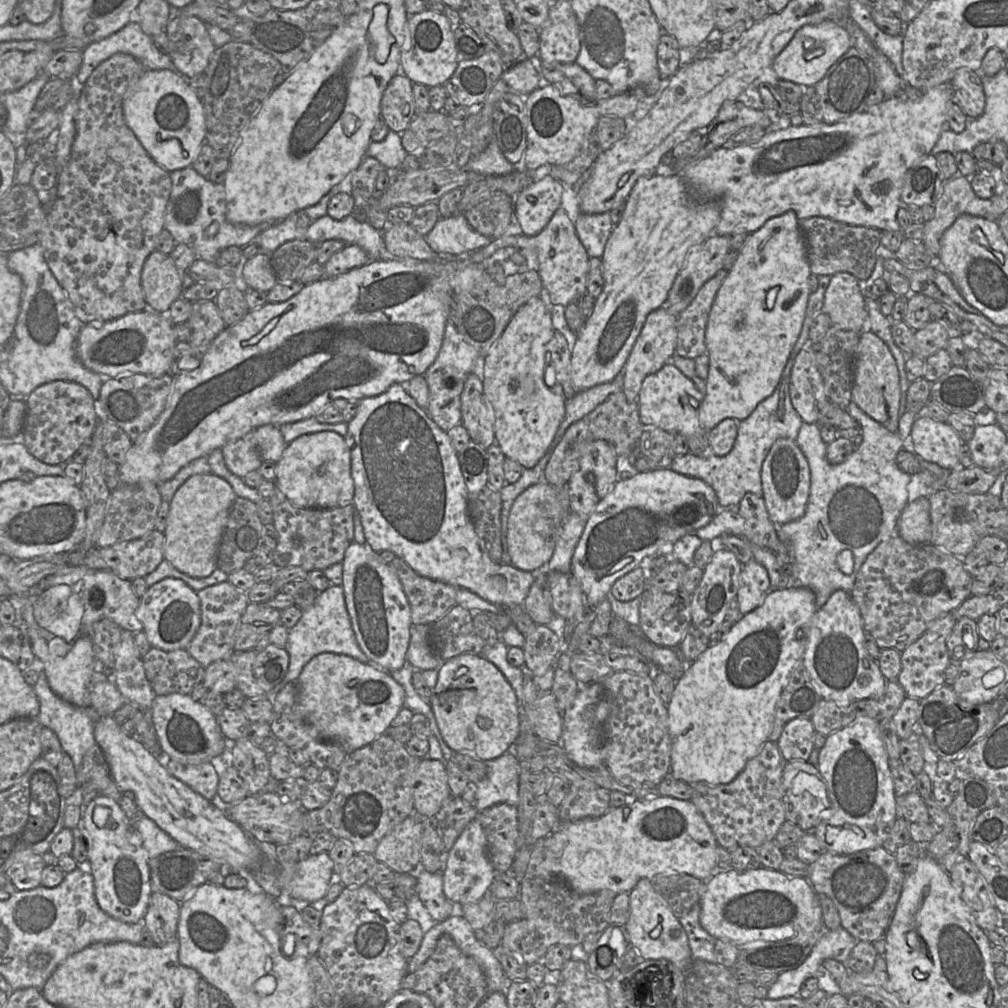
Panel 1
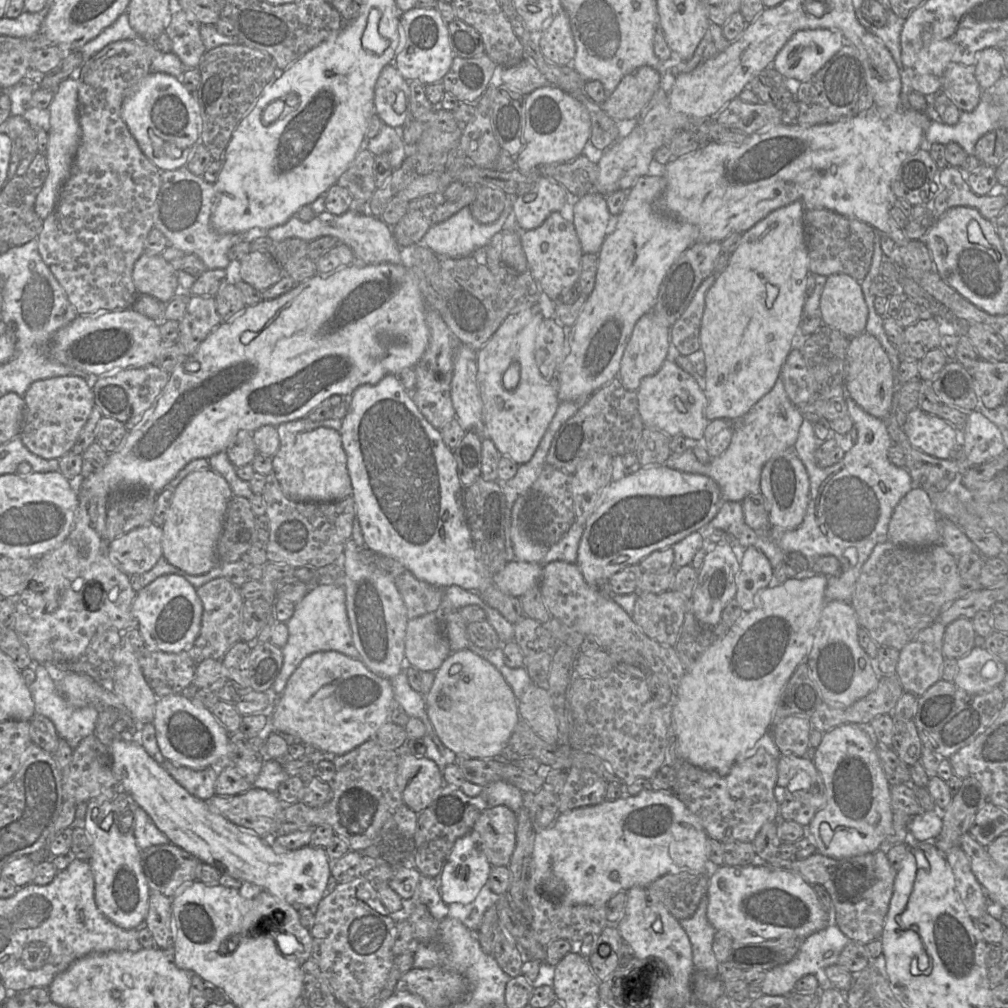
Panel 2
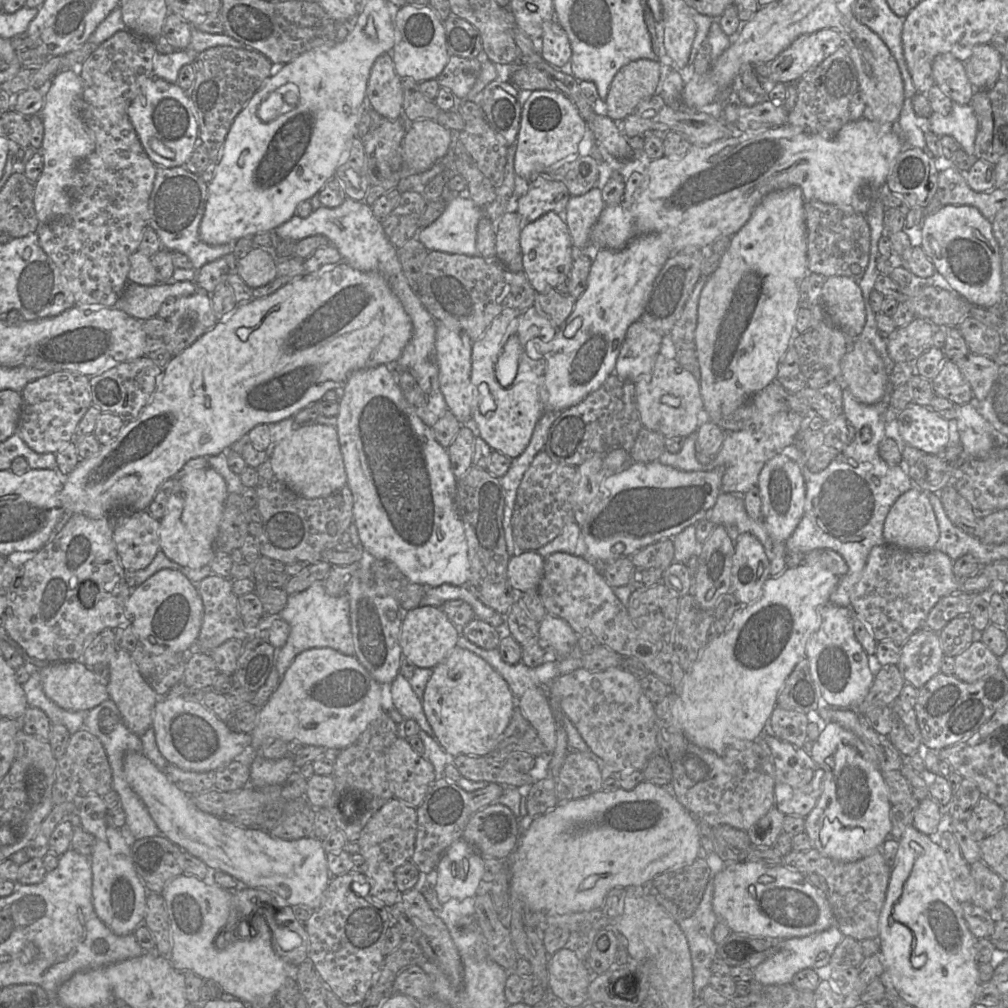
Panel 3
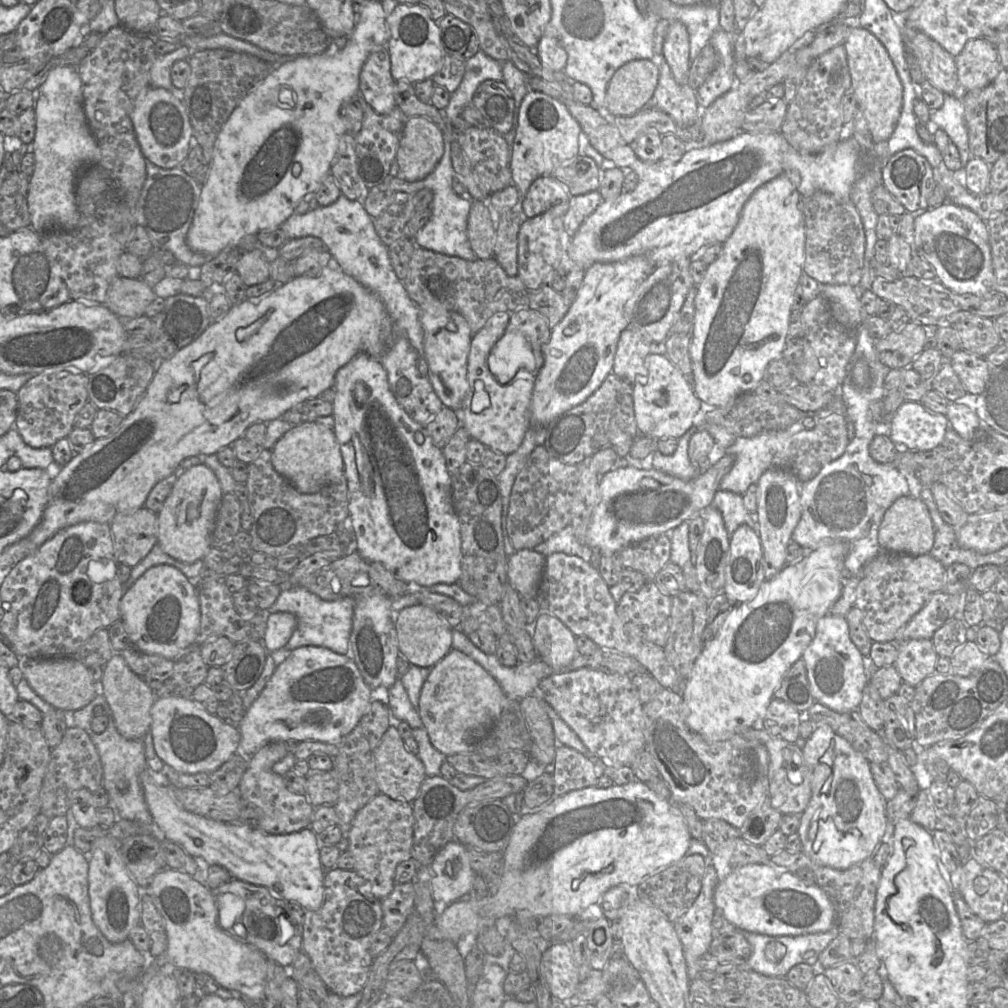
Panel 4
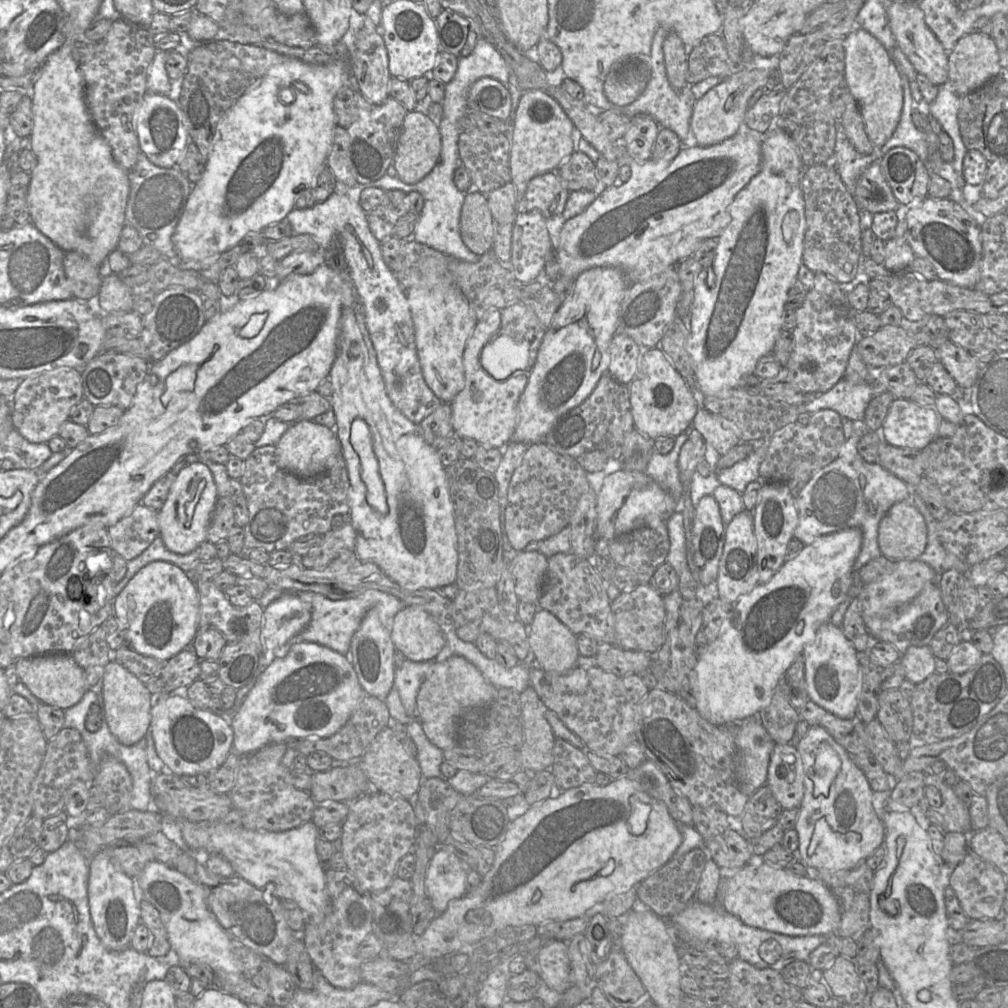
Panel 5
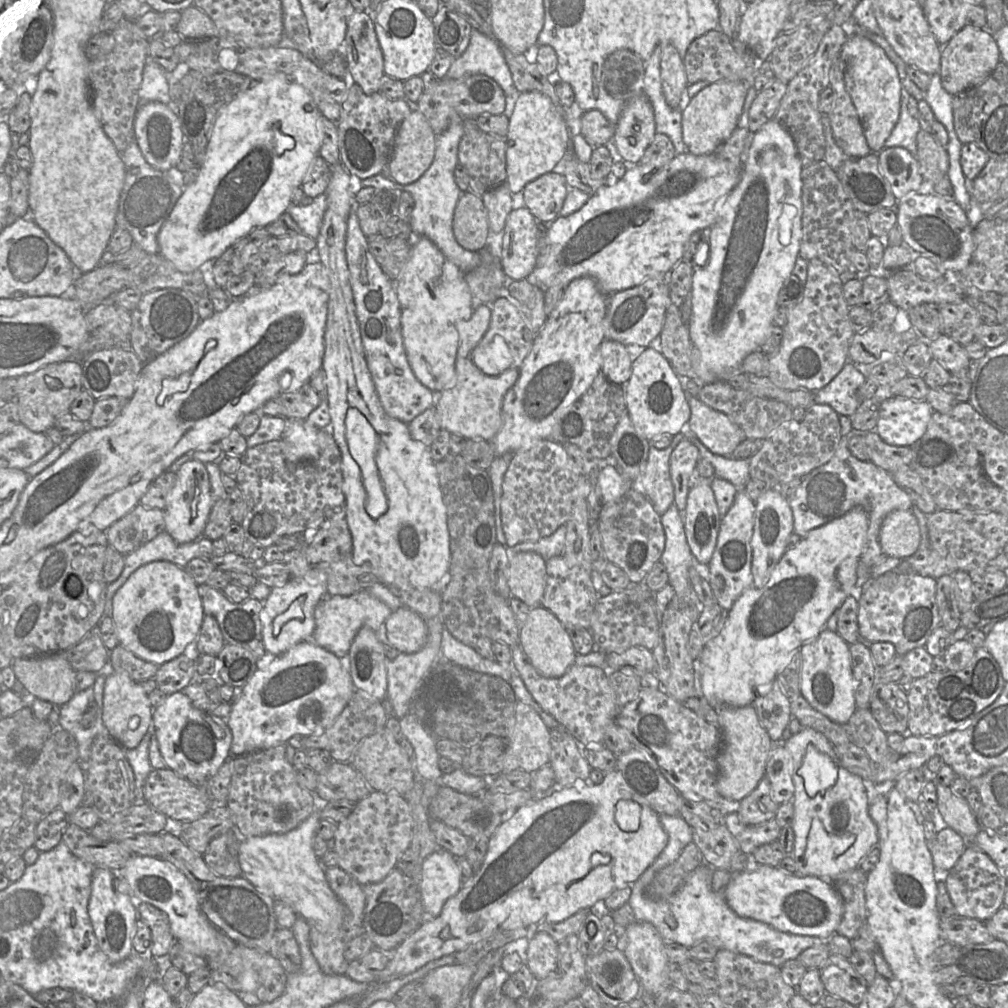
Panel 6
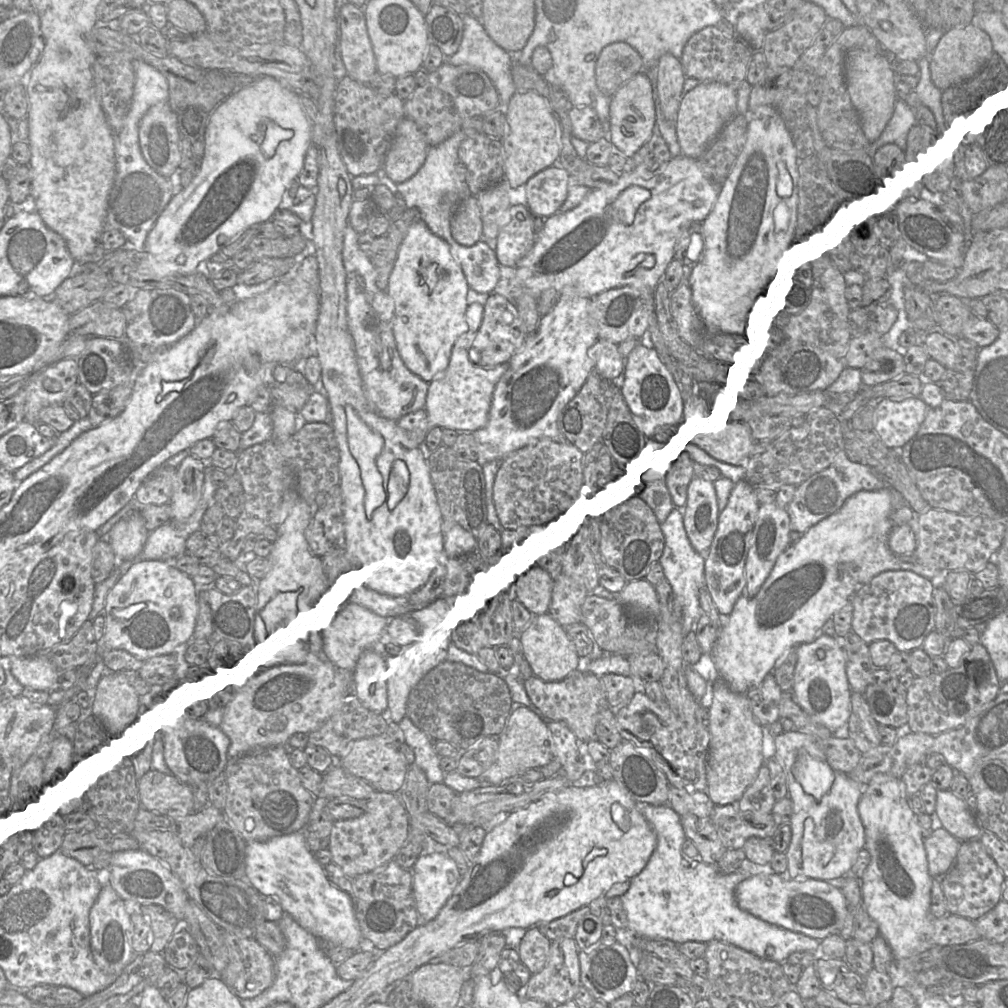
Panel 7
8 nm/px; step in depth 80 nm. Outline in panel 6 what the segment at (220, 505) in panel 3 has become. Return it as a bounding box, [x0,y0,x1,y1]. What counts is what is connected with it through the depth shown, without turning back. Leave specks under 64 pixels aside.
[164,458,213,543]

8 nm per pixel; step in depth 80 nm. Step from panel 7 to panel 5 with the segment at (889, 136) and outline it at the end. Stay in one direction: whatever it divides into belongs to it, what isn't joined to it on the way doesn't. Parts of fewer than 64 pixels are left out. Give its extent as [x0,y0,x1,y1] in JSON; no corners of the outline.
[877,74,938,167]

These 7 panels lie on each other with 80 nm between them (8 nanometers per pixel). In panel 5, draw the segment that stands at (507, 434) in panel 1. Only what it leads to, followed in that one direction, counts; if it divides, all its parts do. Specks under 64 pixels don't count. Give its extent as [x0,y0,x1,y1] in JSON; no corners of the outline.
[450,308,528,449]

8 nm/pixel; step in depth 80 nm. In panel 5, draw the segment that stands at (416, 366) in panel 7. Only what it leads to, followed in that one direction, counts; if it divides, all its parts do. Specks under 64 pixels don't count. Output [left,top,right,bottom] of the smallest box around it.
[405,287,476,404]

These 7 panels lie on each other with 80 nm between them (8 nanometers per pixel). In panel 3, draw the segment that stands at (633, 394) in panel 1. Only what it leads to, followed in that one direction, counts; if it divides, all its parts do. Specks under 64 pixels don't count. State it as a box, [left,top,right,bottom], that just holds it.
[615,320,663,383]

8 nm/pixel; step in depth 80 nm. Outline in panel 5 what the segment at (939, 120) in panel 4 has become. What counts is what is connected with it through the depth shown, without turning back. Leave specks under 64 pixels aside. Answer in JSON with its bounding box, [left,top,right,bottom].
[928,82,967,177]

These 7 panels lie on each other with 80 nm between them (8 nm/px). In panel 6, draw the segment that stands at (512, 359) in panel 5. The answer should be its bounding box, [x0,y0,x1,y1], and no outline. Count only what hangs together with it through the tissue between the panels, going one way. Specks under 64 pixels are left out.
[473,297,536,376]

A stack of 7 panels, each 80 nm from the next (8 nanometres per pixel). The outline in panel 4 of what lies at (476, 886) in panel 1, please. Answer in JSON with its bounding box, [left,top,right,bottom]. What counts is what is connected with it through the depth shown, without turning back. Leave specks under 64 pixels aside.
[430,840,475,905]

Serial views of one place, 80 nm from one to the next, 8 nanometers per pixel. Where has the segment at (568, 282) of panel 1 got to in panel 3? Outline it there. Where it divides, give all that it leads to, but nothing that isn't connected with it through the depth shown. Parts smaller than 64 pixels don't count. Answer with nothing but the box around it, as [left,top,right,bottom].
[520,211,574,293]

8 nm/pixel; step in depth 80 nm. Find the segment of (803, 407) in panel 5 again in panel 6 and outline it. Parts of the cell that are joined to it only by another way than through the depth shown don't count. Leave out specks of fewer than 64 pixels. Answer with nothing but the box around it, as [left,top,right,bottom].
[814,361,866,416]

